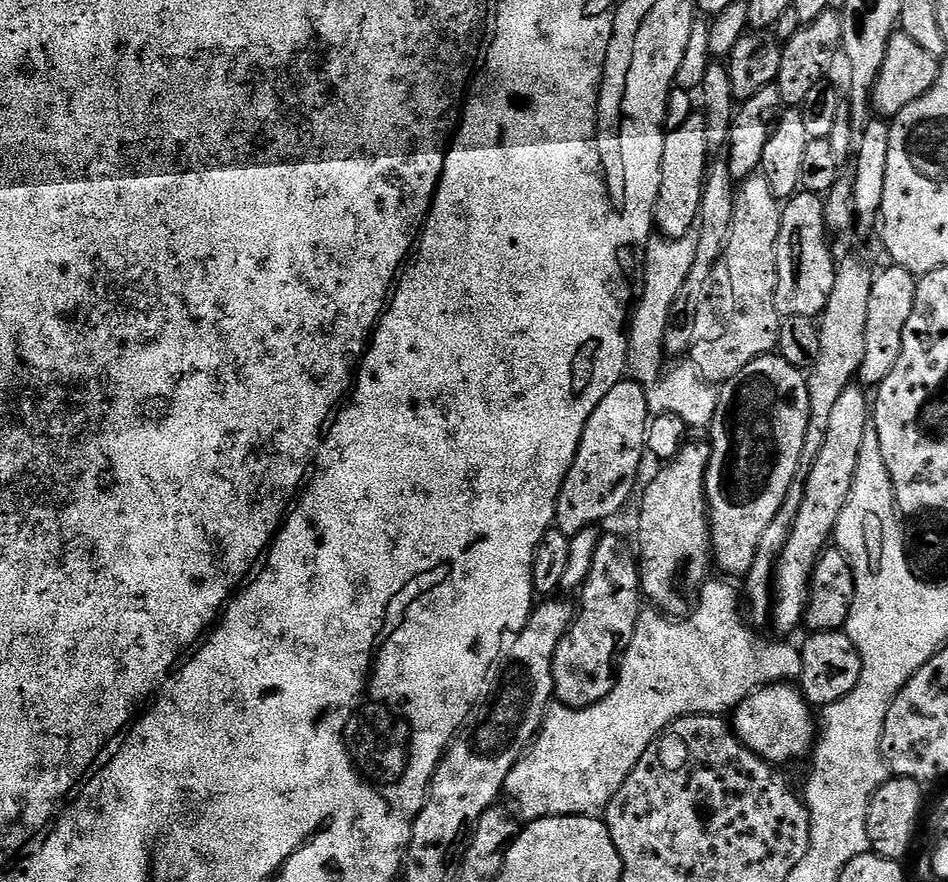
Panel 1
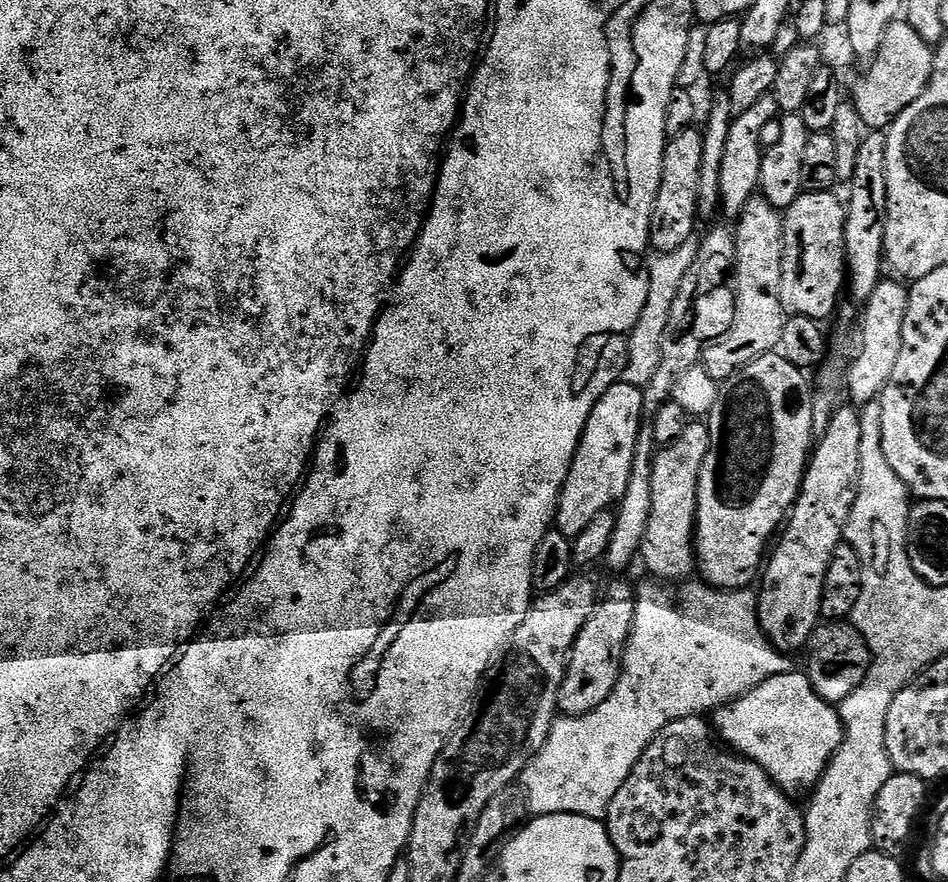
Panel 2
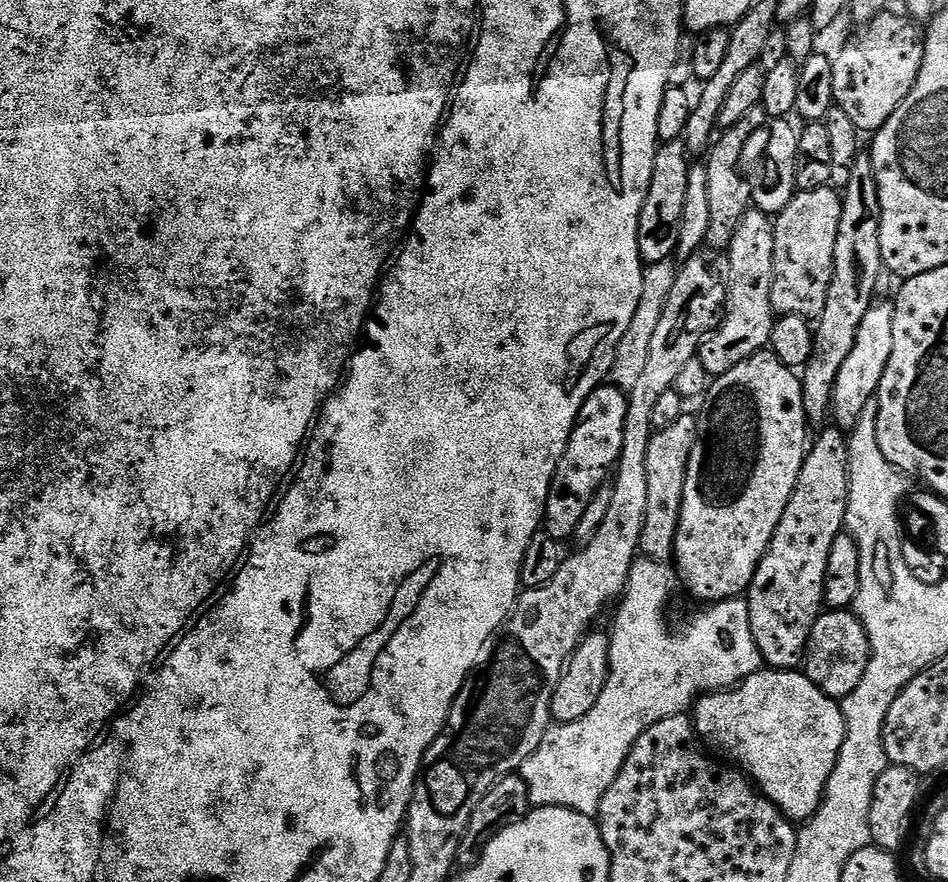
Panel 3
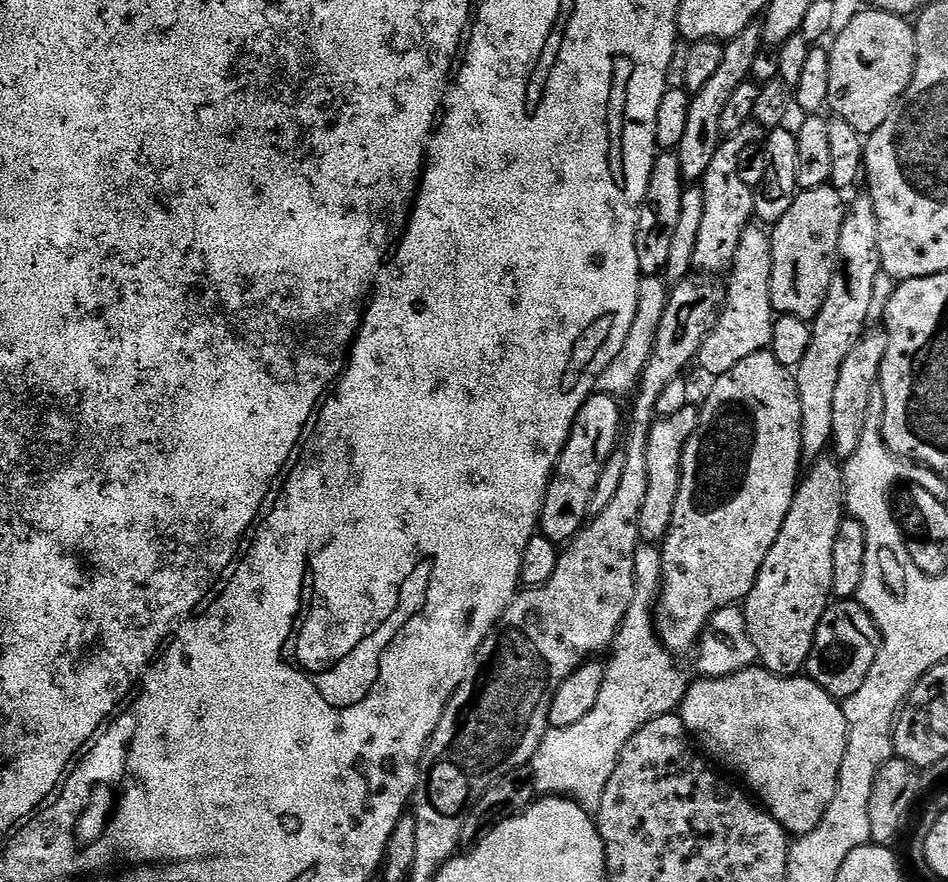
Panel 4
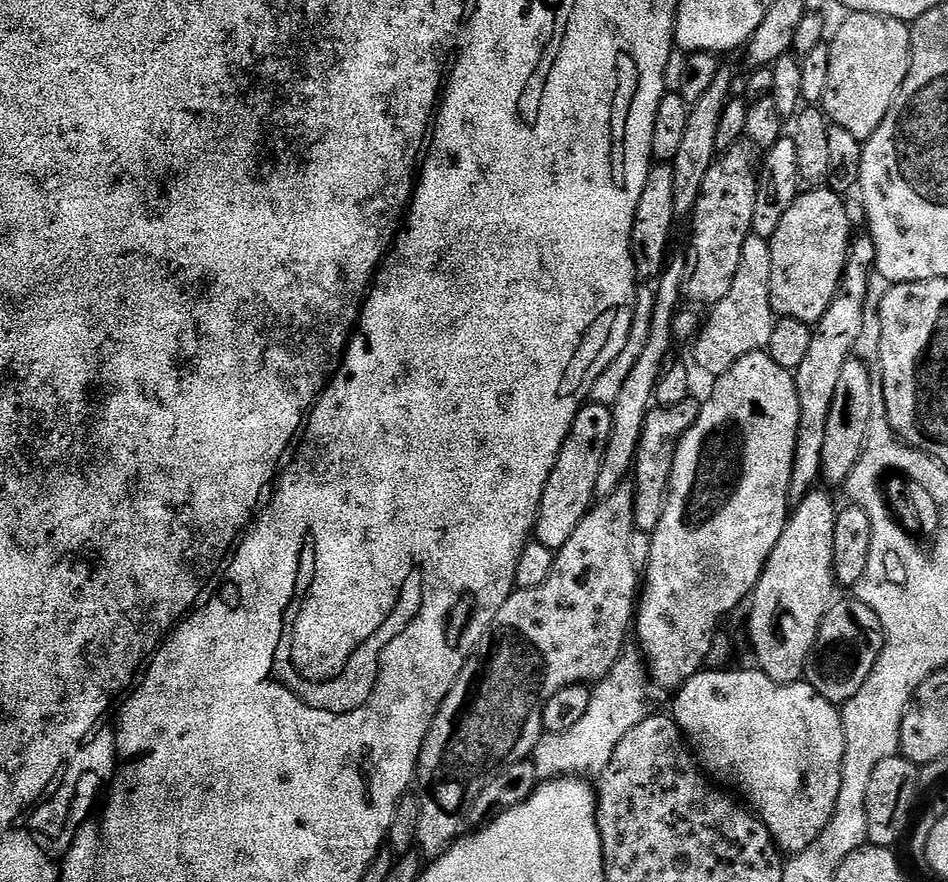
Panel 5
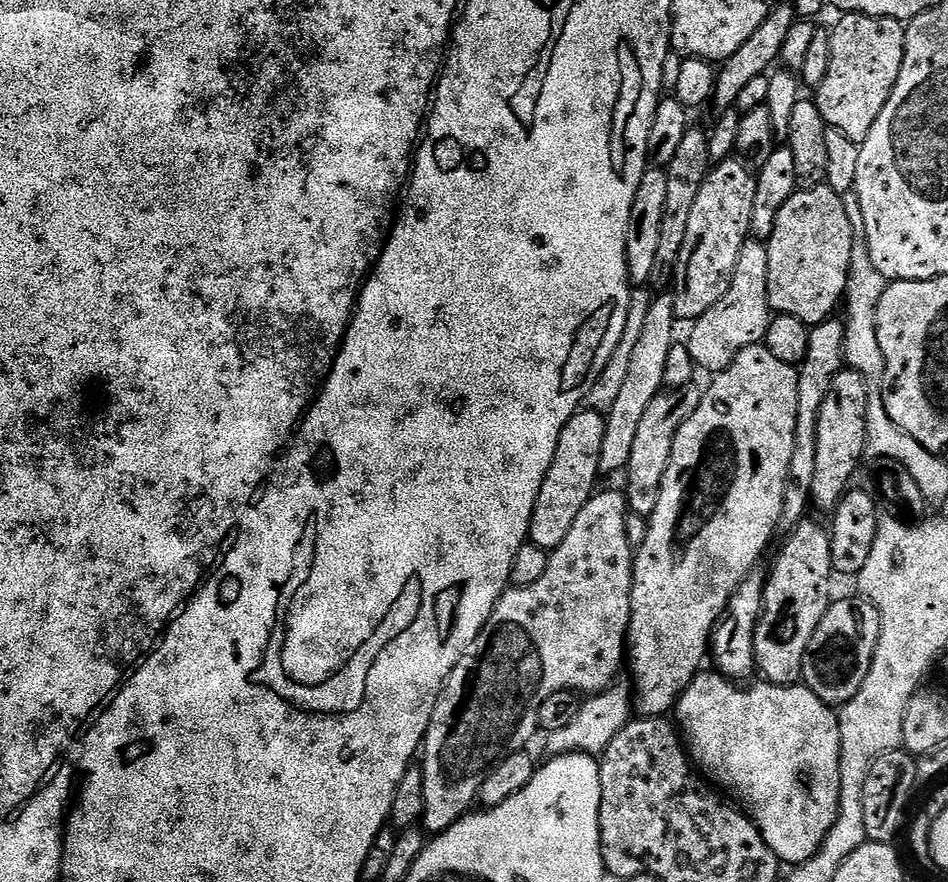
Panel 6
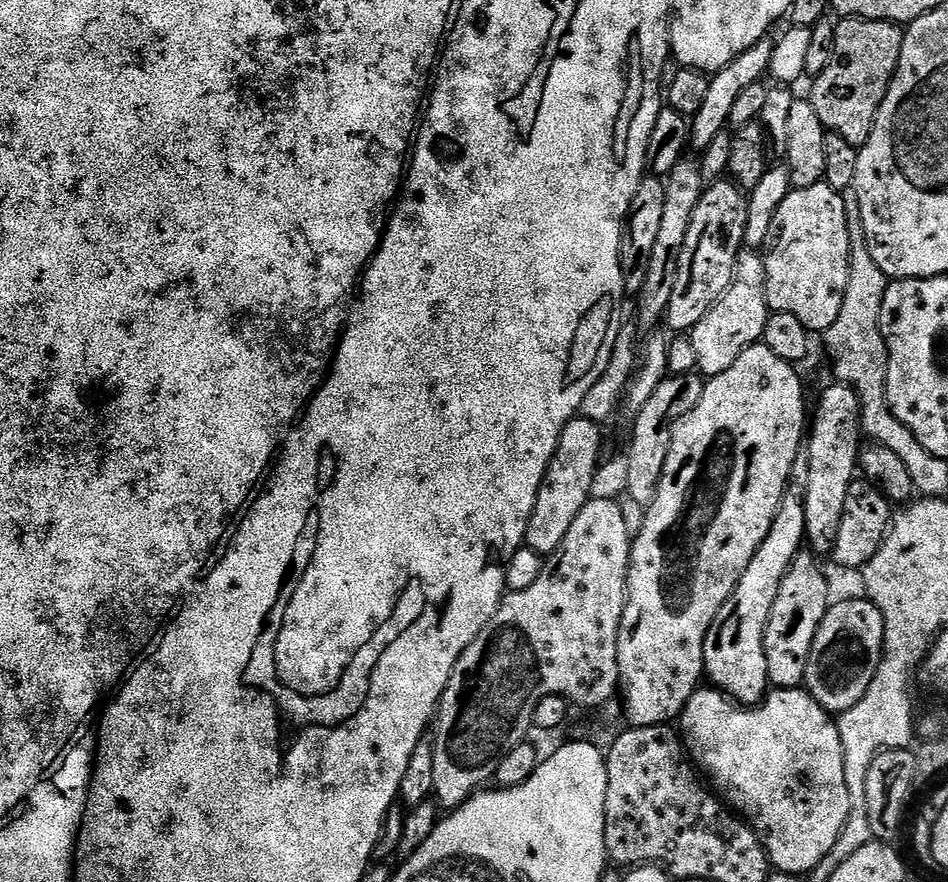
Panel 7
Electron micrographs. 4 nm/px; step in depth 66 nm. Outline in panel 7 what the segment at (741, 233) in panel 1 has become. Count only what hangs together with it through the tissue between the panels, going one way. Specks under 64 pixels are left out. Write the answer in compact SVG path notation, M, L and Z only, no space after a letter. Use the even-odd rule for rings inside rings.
M741 250L726 294L722 294L717 304L710 306L706 318L702 318L690 333L700 375L711 378L722 374L722 370L730 370L730 366L738 362L738 354L742 354L742 350L763 341L769 315L764 257L756 250Z

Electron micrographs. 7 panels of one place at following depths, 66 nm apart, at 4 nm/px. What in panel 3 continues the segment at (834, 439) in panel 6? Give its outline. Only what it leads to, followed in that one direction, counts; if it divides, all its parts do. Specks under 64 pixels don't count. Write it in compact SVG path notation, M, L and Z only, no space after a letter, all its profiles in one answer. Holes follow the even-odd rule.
M876 302L870 310L866 310L866 318L862 318L862 326L858 326L854 350L850 350L846 362L842 362L842 370L838 370L838 382L834 382L830 416L835 427L841 430L856 427L858 418L862 418L862 410L866 410L866 402L870 402L880 389L890 354L894 354L894 310L891 303Z

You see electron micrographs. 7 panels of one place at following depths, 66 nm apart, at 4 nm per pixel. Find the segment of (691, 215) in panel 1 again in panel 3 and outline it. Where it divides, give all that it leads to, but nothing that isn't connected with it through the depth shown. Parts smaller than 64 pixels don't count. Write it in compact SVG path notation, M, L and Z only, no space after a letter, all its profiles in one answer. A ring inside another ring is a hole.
M683 139L665 140L657 147L654 158L654 174L650 180L650 190L642 206L638 228L638 250L645 265L672 260L680 241L683 211L686 207L686 186L690 183L693 161Z

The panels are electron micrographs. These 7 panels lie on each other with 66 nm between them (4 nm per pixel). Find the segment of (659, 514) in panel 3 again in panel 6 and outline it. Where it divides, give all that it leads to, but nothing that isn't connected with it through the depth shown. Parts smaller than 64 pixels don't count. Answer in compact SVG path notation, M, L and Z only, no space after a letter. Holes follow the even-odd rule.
M691 383L684 388L661 391L660 395L654 398L654 402L650 402L650 407L646 409L646 415L642 417L642 423L638 426L638 435L634 442L633 453L630 454L630 462L626 469L628 507L634 514L649 517L654 514L654 506L658 506L658 494L662 490L662 478L666 474L666 466L670 466L670 454L674 450L674 438L678 434L682 422L686 422L686 418L690 418L690 414L694 414L694 410L698 410L700 405L702 392L699 387L697 389L696 387L695 383Z

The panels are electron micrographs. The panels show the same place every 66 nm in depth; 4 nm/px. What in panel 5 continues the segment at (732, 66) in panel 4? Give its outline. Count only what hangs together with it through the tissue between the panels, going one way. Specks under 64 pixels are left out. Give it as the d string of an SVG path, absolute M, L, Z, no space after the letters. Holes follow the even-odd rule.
M728 66L718 70L718 78L710 85L702 98L688 109L686 118L686 139L678 154L674 154L671 166L674 170L674 210L677 217L691 217L696 208L698 198L702 194L702 182L706 182L706 174L710 174L710 166L718 159L716 147L718 146L718 122L722 118L722 110L726 110L729 100L733 99L732 72Z

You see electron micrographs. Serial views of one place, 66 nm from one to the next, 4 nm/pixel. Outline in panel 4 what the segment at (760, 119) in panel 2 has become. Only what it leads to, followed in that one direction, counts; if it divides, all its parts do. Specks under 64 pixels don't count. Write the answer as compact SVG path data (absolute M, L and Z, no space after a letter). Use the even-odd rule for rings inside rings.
M747 131L737 132L735 136L721 139L718 154L710 161L702 181L704 189L704 205L702 206L702 227L698 230L698 244L694 246L693 269L700 274L727 273L734 262L734 254L738 254L738 242L742 242L742 234L754 220L754 188L740 177L740 155L748 148Z

